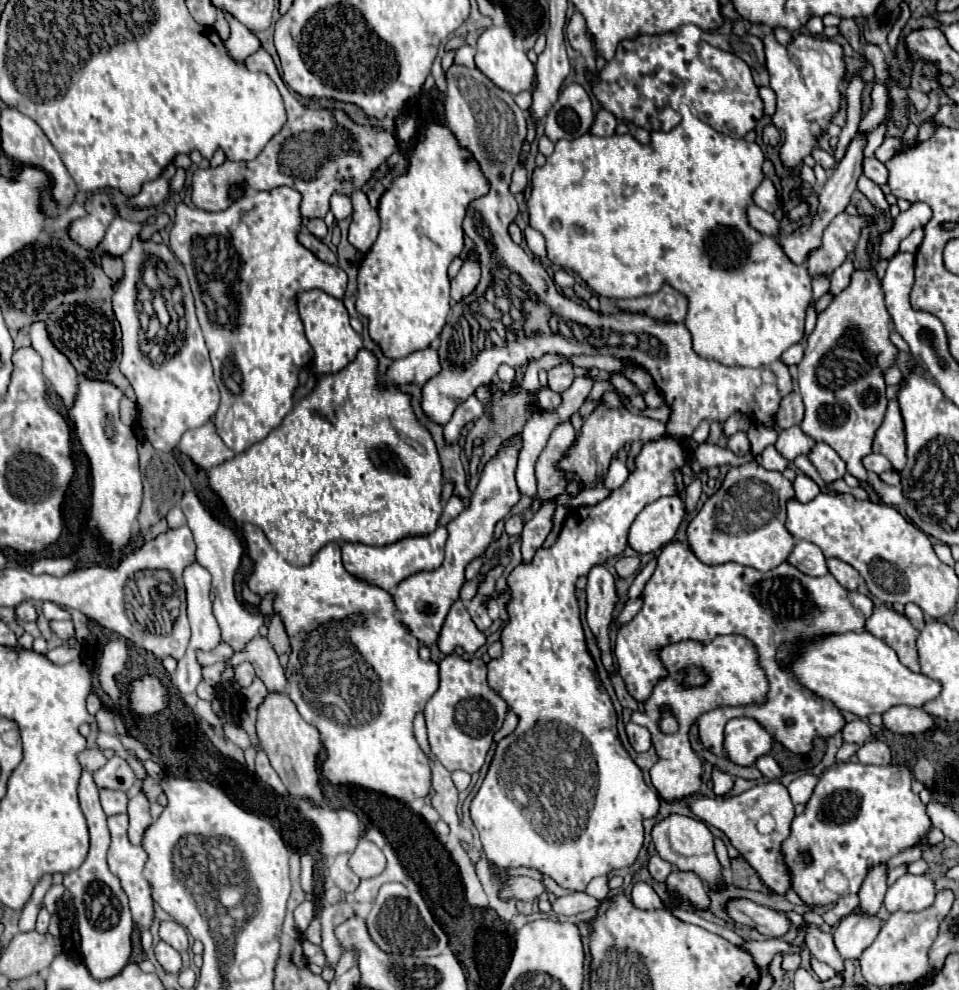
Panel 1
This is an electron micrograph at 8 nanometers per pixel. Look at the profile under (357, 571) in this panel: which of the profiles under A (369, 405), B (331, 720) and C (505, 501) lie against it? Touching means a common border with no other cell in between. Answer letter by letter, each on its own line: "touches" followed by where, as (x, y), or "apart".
A: touches (389, 542)
B: touches (356, 577)
C: touches (428, 569)

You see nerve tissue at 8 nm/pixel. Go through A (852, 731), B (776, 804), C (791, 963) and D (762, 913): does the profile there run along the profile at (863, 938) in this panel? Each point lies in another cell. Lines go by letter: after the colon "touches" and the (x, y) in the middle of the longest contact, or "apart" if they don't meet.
A: apart
B: apart
C: apart
D: apart

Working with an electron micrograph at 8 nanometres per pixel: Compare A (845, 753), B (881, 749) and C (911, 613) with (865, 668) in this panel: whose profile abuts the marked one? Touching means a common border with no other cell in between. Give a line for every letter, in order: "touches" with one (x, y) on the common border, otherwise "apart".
A: apart
B: apart
C: apart

